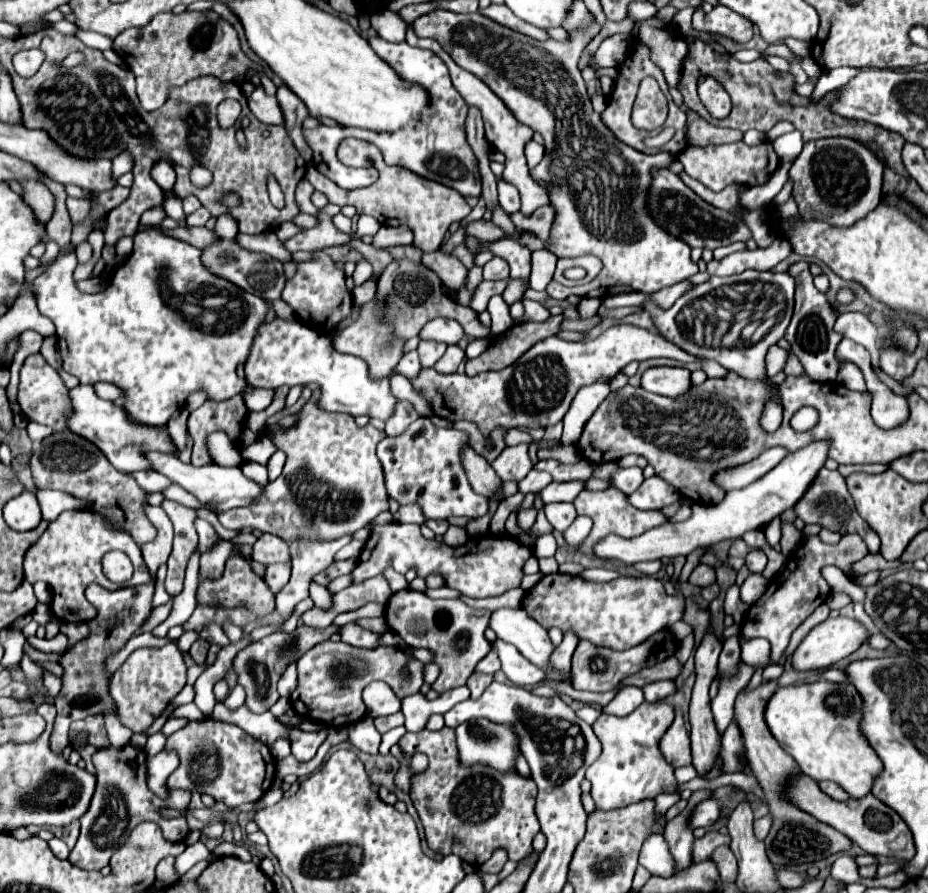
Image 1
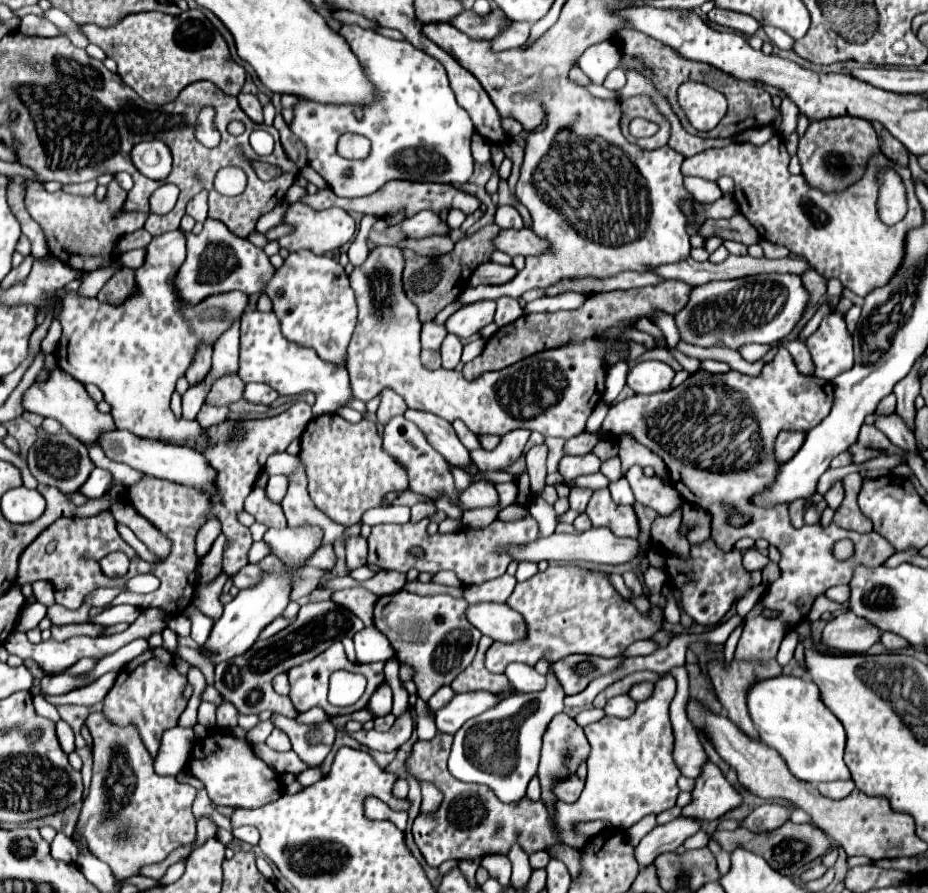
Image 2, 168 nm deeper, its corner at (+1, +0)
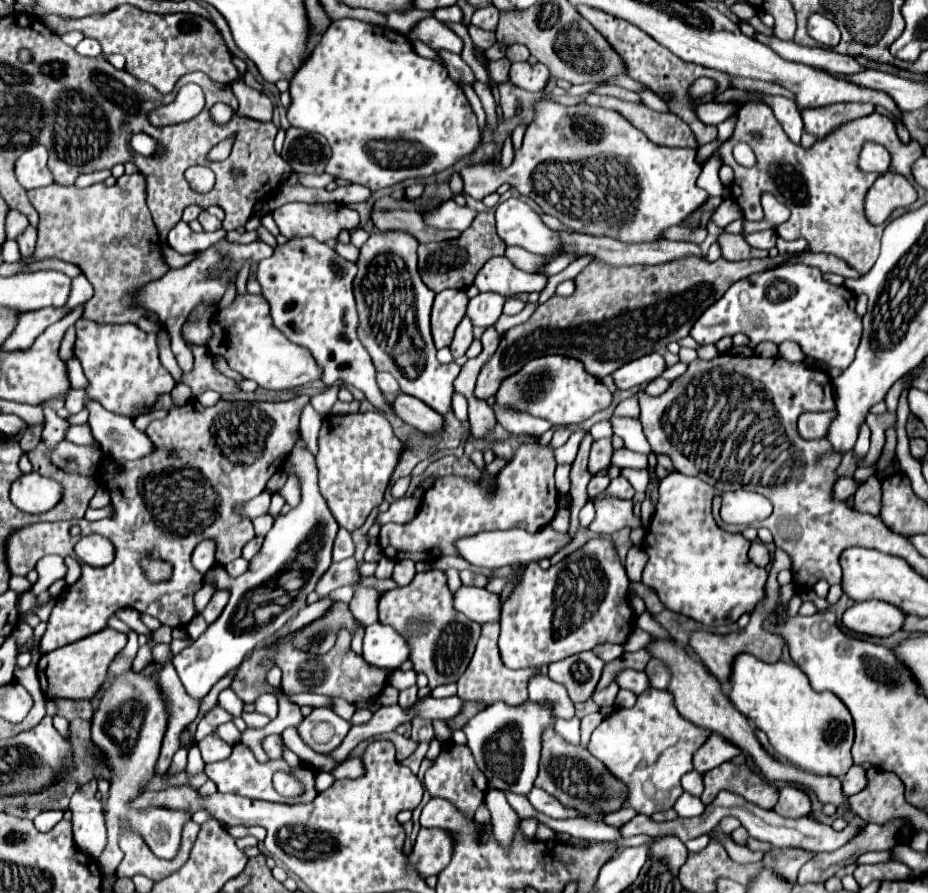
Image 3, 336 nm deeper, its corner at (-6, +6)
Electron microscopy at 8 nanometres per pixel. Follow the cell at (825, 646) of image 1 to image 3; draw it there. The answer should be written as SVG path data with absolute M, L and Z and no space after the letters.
M868 600L868 602L856 602L852 608L848 608L844 612L842 624L858 634L890 636L902 630L904 618L906 614L902 614L902 610L898 610L896 606L890 606L888 602Z

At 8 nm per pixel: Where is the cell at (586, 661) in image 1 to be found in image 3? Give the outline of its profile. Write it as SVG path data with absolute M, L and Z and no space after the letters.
M586 652L564 658L562 662L552 662L548 676L566 686L572 702L586 702L594 694L602 668L604 662L594 652Z

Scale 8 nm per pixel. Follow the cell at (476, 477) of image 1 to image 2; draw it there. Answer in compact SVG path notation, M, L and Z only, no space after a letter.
M407 410L405 418L415 422L425 432L429 444L439 454L443 454L443 458L451 466L455 466L455 468L473 466L469 450L455 436L455 430L453 430L453 426L447 420L443 420L443 418L435 416L435 414L429 414L429 412L419 412L419 410Z

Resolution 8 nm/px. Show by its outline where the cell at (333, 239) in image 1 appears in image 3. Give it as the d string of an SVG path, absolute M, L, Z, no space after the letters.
M292 202L274 210L274 222L286 238L314 236L320 242L336 240L340 230L354 230L360 224L358 212L342 204Z

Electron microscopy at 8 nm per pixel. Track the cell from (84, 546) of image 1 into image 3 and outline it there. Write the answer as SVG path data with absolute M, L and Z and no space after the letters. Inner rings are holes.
M162 394L158 398L158 406L154 410L166 410L168 414L160 420L152 420L144 434L154 442L154 454L146 458L138 458L134 462L114 462L104 460L100 464L98 476L102 478L102 484L108 488L112 496L112 518L102 518L96 522L78 520L70 522L40 522L24 526L22 530L16 530L6 538L6 564L12 576L26 576L30 570L34 570L36 562L44 558L46 554L58 554L62 558L74 556L74 544L88 534L102 534L108 538L116 548L116 558L110 566L104 568L92 568L88 564L82 564L82 580L78 580L74 586L66 588L62 596L56 600L56 606L50 614L46 634L40 640L40 654L48 654L50 650L58 646L66 646L70 642L76 642L78 638L86 638L106 626L106 620L110 614L114 614L120 608L134 608L140 614L148 614L152 618L158 618L162 624L170 628L182 628L186 626L194 616L194 594L202 586L202 574L192 568L190 554L194 546L202 540L214 540L216 542L216 560L218 564L228 564L236 560L242 552L242 546L254 538L252 520L238 514L234 510L236 504L248 502L254 496L262 494L268 480L282 468L284 458L290 454L294 440L298 438L298 420L304 404L308 404L308 396L296 396L288 402L228 402L218 400L214 406L202 406L198 400L188 400L184 406L176 406L170 394ZM214 438L222 438L222 444L228 444L230 450L236 450L236 458L230 460L222 454L220 446ZM76 524L80 526L80 536L72 536L68 528ZM140 558L162 558L170 560L174 564L174 576L170 582L156 584L152 588L152 582L146 582L138 560Z

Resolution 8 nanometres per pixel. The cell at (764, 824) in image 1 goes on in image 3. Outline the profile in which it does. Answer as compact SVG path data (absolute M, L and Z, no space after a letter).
M786 784L780 790L780 800L778 800L774 812L778 812L780 816L786 816L786 818L808 816L810 814L810 798L804 790Z

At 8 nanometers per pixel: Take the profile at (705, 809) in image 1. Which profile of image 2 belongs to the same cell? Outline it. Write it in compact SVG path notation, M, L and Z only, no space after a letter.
M679 816L663 826L655 826L637 846L635 856L639 866L649 866L655 856L663 852L677 852L677 848L683 846L683 842L693 836L703 824L699 820L687 820L687 816Z

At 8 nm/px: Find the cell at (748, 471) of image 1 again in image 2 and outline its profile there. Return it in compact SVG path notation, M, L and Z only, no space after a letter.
M781 432L775 440L775 460L779 460L781 464L791 460L791 456L795 456L795 452L801 448L803 440L803 432Z

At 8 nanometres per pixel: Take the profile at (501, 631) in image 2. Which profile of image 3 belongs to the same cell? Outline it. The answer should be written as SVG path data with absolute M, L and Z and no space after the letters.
M460 586L454 592L454 608L478 624L500 618L498 594L492 594L486 588Z

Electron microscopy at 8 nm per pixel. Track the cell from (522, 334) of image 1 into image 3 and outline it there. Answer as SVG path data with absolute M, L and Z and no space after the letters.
M796 252L778 254L764 260L716 260L680 258L662 266L606 266L606 262L592 260L576 278L572 296L554 294L548 302L538 306L534 314L520 326L510 328L502 338L494 356L482 368L474 396L486 400L498 392L502 378L516 374L528 360L546 354L562 354L578 358L594 378L604 378L620 366L644 354L658 352L668 342L678 342L690 334L694 322L706 312L726 290L754 272L778 268Z

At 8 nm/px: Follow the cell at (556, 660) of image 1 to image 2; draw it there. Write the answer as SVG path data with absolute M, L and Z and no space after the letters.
M549 668L547 686L543 688L543 692L533 692L529 696L507 696L495 708L483 712L473 720L467 720L455 732L453 750L449 756L449 772L457 780L477 782L493 788L503 802L521 800L525 796L529 780L537 772L541 736L551 718L563 710L563 698L565 692Z

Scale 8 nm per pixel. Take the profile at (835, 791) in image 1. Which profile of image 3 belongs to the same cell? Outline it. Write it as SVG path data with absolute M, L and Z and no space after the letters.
M852 766L846 776L842 778L842 790L844 794L852 796L852 794L858 794L866 788L866 770L862 766Z

